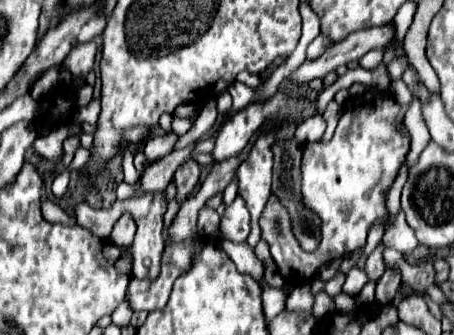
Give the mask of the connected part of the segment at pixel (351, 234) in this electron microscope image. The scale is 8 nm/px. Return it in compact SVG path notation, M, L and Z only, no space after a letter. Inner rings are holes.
M376 90L364 92L344 104L338 128L330 142L312 142L304 146L302 204L322 220L318 250L308 254L300 248L294 234L286 228L284 216L288 216L288 212L282 206L272 206L272 198L260 216L262 240L268 242L278 272L288 284L306 282L318 274L322 264L362 248L372 222L378 218L388 220L384 198L410 148L410 136L402 124L406 108L408 106L398 104L390 94ZM278 220L280 224L276 226ZM276 228L280 228L280 232Z

